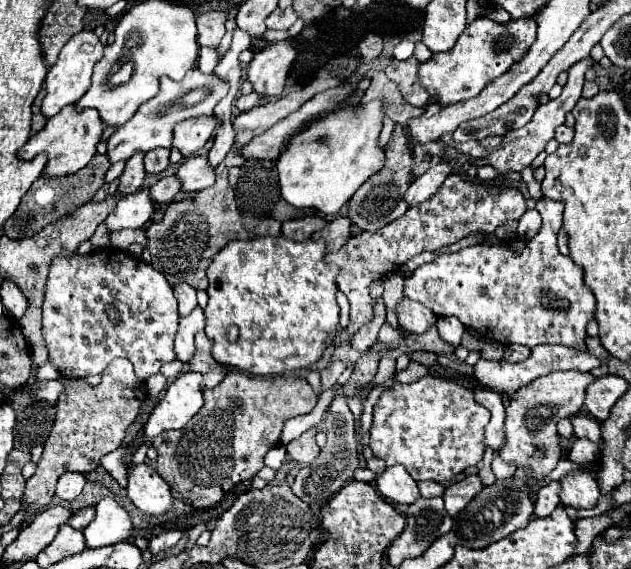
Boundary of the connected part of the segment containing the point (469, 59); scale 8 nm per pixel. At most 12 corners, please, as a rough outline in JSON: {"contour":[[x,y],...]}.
{"contour":[[480,16],[420,64],[440,106],[474,98],[534,44],[534,18]]}

